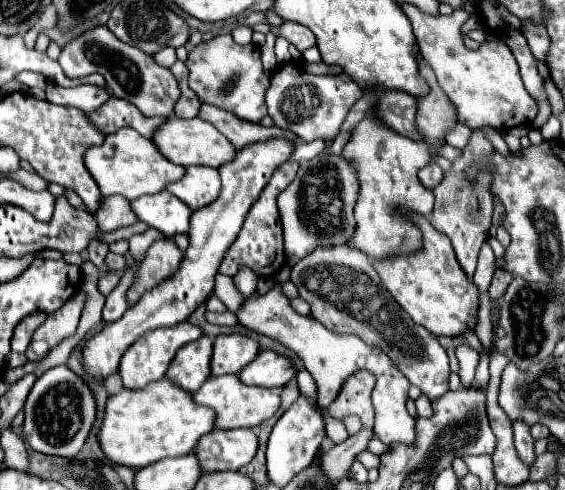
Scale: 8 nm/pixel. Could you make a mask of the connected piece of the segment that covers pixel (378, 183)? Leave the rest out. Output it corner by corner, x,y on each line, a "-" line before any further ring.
362,89
364,97
372,99
372,105
366,109
364,119
350,131
350,139
342,151
342,157
350,163
358,179
358,201
354,205
354,219
356,229
354,237
346,243
350,249
358,249
366,253
370,259
380,259
388,255
412,253
414,249
422,247
420,231
408,221
406,213
412,209
422,215
430,215
434,207
434,193
426,189
416,173
420,167
428,165
430,161
437,163
445,172
451,168
447,159
428,153
424,143
414,143
412,139
394,133
394,129
382,125
378,121
376,105
382,99
386,89

